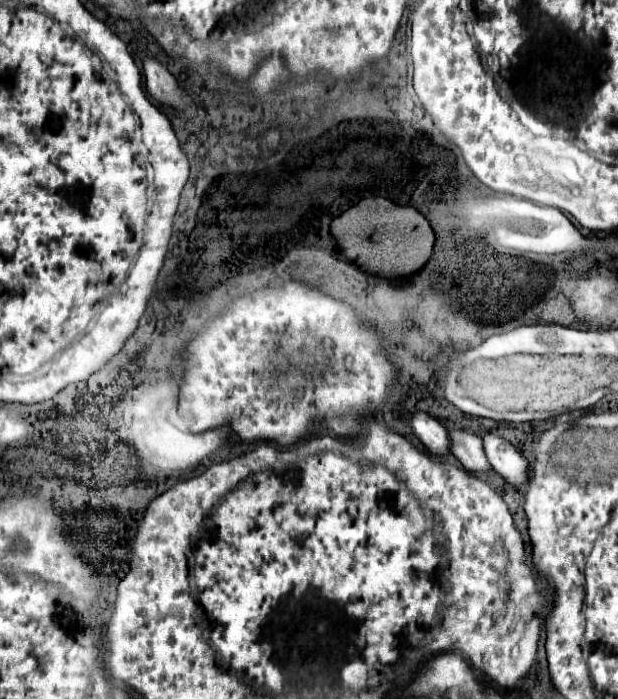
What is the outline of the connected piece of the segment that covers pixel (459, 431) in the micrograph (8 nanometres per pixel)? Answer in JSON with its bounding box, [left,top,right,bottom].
[446,426,490,472]

